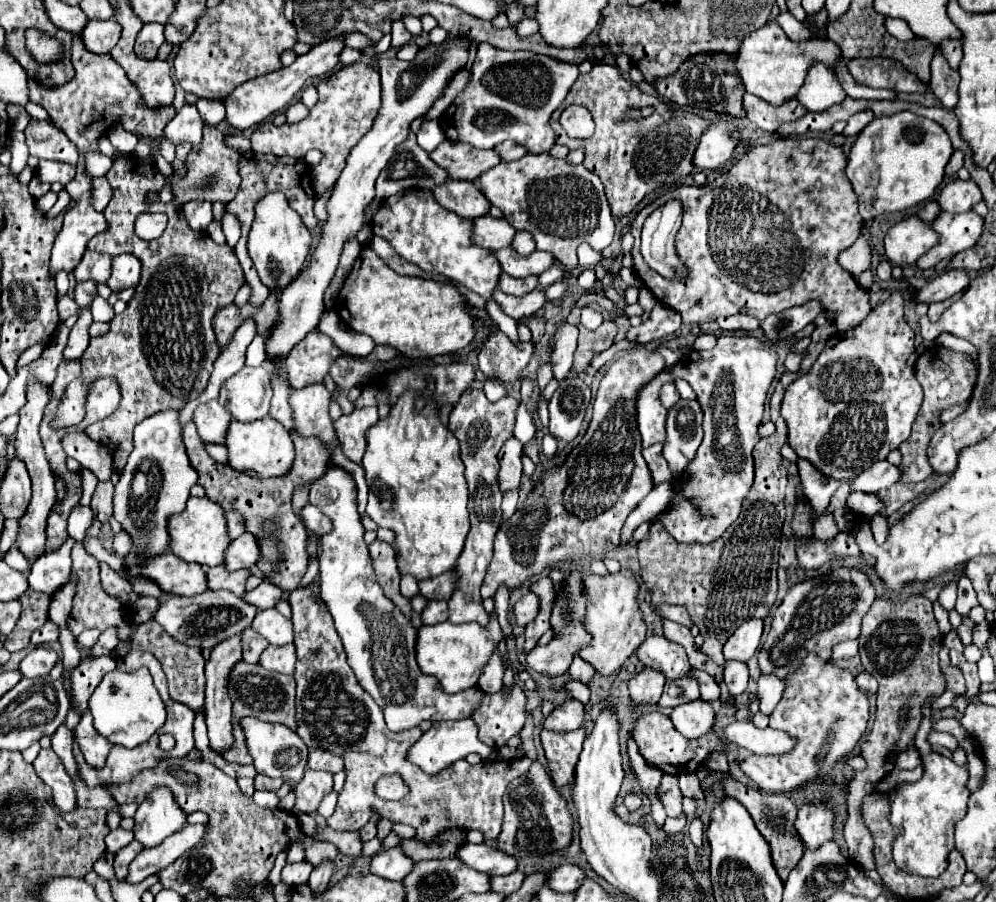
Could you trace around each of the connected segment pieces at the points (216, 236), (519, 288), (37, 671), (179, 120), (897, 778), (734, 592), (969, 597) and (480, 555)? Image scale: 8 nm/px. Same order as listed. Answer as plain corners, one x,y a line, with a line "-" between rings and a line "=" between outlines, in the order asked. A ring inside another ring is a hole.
211,221
209,227
207,227
207,235
217,243
217,245
225,245
225,235
223,235
223,229
221,229
221,221
=
501,273
501,277
499,277
499,289
505,291
507,295
515,295
515,297
521,297
527,291
533,291
537,285
539,285
539,277
537,275
529,275
529,277
517,279
517,277
511,277
507,273
=
37,647
25,655
25,659
19,665
19,671
23,673
23,677
47,677
57,665
57,659
57,651
=
185,103
181,107
181,111
173,117
173,121
165,127
163,139
173,141
175,145
181,141
191,141
191,143
199,143
201,141
201,131
203,131
203,119
197,111
195,105
=
921,767
913,769
913,771
901,771
901,769
893,769
885,779
881,779
875,787
877,791
881,793
887,793
887,791
893,791
899,783
903,781
917,781
921,777
=
809,345
811,357
801,361
801,369
797,373
785,371
777,389
771,397
771,421
777,431
761,439
755,449
755,483
743,503
741,515
737,521
721,535
715,543
707,545
687,545
675,543
663,523
651,523
651,529
645,539
639,541
639,563
641,563
641,579
645,587
653,591
653,603
669,603
687,607
691,621
699,627
703,635
701,651
709,655
717,665
723,665
723,643
733,631
747,619
759,617
765,619
777,599
777,559
779,559
779,543
781,543
781,527
785,521
785,487
787,487
787,471
783,467
781,447
787,443
787,427
781,417
781,399
785,389
807,373
807,365
819,355
817,345
=
961,575
959,579
959,593
957,593
957,605
955,609
961,613
961,615
967,615
975,605
979,605
977,601
977,595
975,595
975,589
971,587
971,581
=
467,389
459,403
453,407
449,415
449,429
461,443
461,459
465,463
465,479
469,485
469,515
471,515
471,529
465,539
465,547
461,551
461,557
457,559
455,573
457,573
457,589
453,591
449,599
449,621
451,623
465,623
475,621
479,625
489,623
489,615
483,609
483,599
479,593
479,587
483,583
483,577
487,573
491,555
493,555
493,539
501,525
501,491
497,483
499,473
499,461
497,453
503,447
503,443
513,437
513,423
515,423
515,411
519,401
513,397
503,397
495,403
491,403
483,389

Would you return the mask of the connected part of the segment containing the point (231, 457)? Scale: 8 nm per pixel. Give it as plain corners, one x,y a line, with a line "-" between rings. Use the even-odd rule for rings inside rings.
263,417
259,421
251,423
239,423
231,419
227,435
225,435
225,447
227,447
227,465
233,467
239,473
245,475
257,475
259,479
267,477
279,477
285,475
291,469
291,463
295,459
295,449
291,441
291,433
275,419

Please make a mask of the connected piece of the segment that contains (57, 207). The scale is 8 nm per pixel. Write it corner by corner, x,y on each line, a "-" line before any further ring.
61,191
57,194
58,201
54,204
54,206
51,208
51,211
45,213
45,217
47,219
54,218
58,216
64,208
69,204
70,202
70,196
66,191

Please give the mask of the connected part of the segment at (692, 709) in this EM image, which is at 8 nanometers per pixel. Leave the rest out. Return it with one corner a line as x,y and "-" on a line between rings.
697,699
697,701
675,707
671,713
671,721
683,737
699,739
711,731
715,721
715,711
711,703

